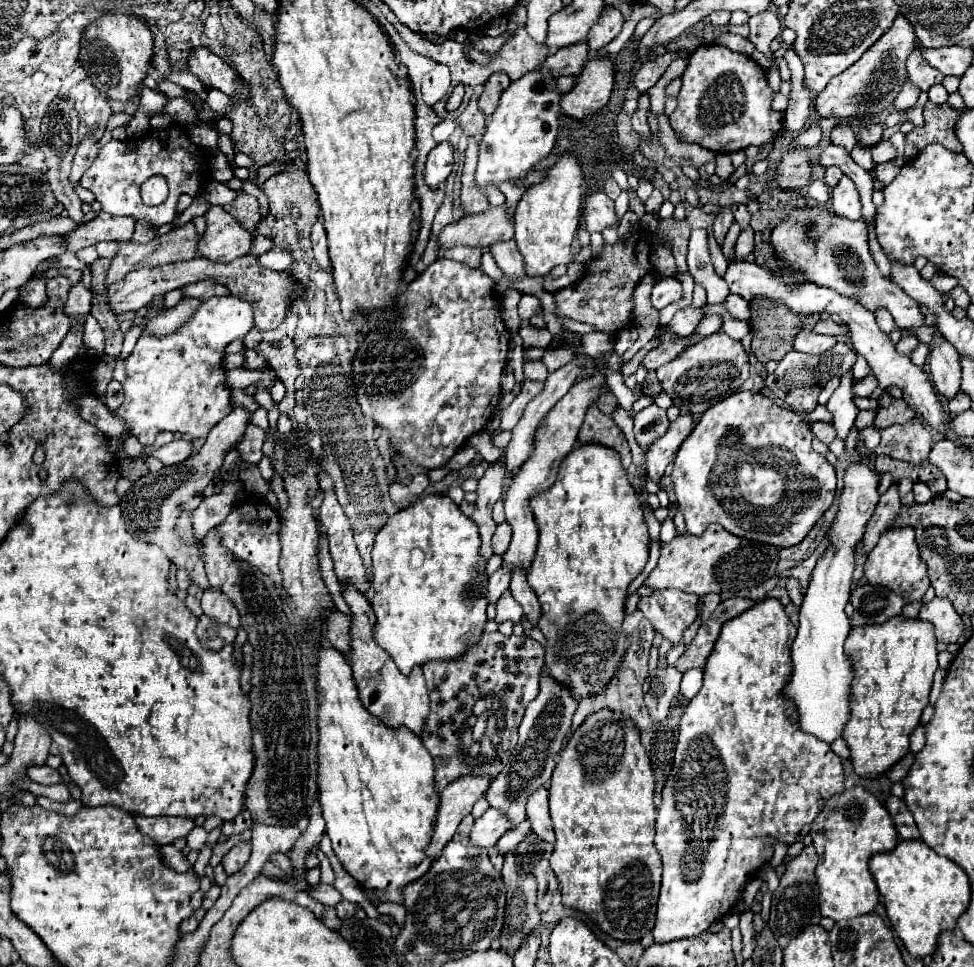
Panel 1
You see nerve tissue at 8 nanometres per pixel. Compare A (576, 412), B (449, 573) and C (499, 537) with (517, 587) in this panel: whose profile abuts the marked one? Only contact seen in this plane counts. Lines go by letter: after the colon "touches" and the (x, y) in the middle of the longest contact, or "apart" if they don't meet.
A: touches (520, 570)
B: apart
C: apart

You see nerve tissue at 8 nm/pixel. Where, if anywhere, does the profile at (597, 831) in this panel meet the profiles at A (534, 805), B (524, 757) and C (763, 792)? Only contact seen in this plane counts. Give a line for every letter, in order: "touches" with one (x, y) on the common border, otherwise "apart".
A: touches (549, 814)
B: touches (555, 765)
C: touches (662, 868)

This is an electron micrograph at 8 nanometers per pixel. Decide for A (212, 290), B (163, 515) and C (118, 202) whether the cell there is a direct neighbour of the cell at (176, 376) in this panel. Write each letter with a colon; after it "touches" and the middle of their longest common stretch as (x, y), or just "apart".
A: touches (214, 296)
B: touches (218, 422)
C: apart

